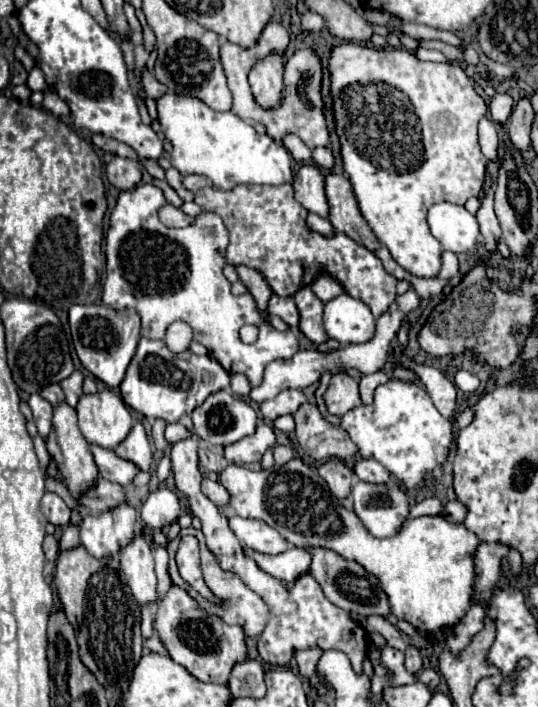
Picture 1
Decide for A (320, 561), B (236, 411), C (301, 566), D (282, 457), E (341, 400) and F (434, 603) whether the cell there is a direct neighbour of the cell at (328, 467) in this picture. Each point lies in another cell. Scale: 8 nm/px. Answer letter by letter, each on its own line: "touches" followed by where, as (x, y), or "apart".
A: apart
B: apart
C: apart
D: apart
E: apart
F: touches (327, 484)

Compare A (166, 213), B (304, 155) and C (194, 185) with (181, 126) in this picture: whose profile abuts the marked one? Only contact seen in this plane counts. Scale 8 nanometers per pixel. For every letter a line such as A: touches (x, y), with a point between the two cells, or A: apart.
A: apart
B: touches (288, 152)
C: touches (200, 175)

